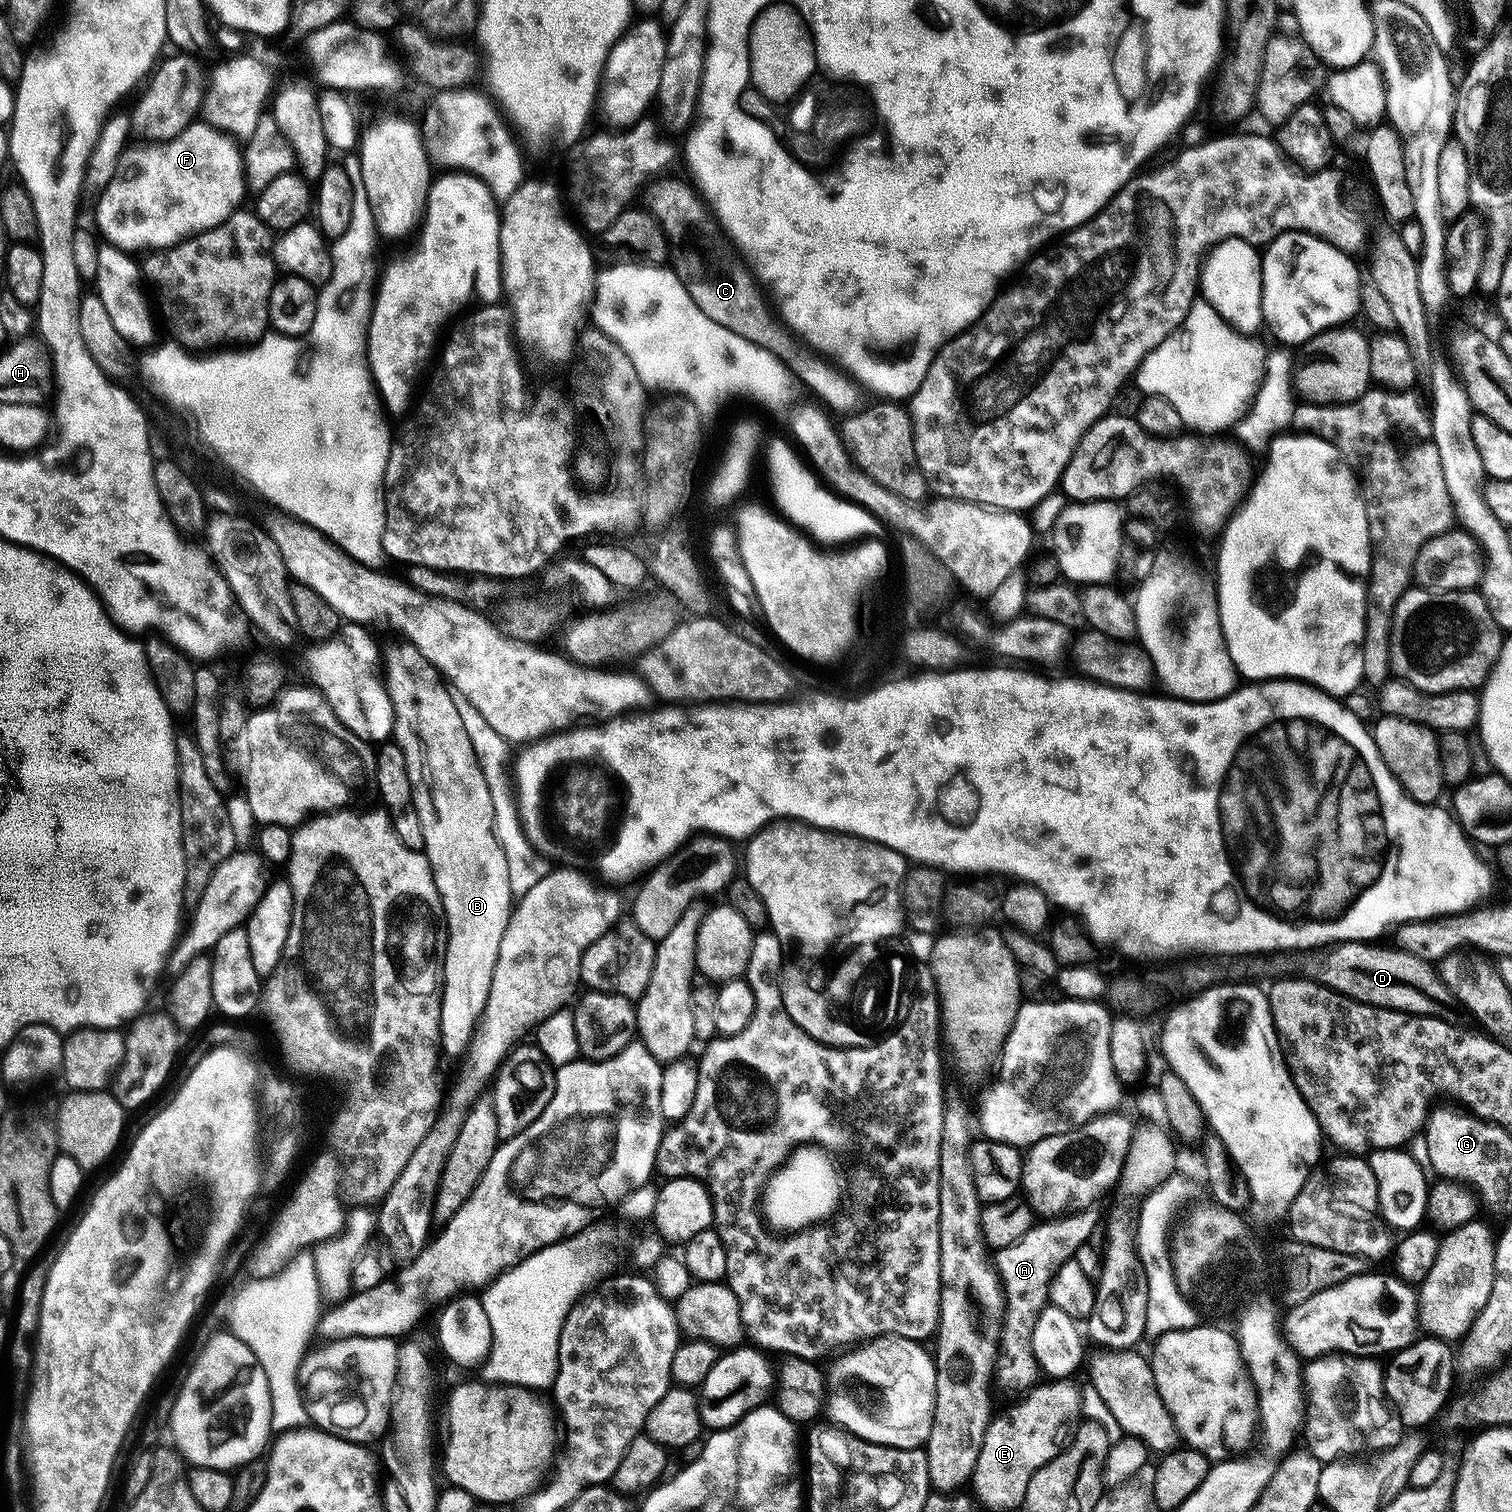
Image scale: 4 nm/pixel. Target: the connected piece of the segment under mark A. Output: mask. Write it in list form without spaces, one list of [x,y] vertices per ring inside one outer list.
[[[1095,1207],[1083,1208],[1080,1212],[1065,1214],[1059,1218],[1048,1218],[1033,1223],[1032,1229],[1018,1242],[994,1252],[994,1267],[1000,1275],[1000,1286],[1004,1289],[1004,1329],[1000,1331],[998,1345],[999,1360],[994,1376],[1004,1388],[1028,1390],[1037,1383],[1038,1363],[1032,1349],[1032,1335],[1040,1312],[1049,1307],[1048,1291],[1060,1267],[1070,1259],[1084,1243],[1093,1239],[1096,1227],[1101,1227],[1102,1216]]]

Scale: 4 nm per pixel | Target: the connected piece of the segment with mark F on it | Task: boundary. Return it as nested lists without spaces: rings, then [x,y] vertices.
[[[193,122],[169,140],[140,142],[137,148],[125,147],[116,167],[114,178],[105,188],[99,189],[100,201],[96,204],[96,224],[99,235],[109,245],[131,254],[144,254],[149,250],[163,250],[187,236],[196,236],[210,230],[241,207],[246,197],[244,158],[242,148],[227,132],[219,132],[203,122]]]

